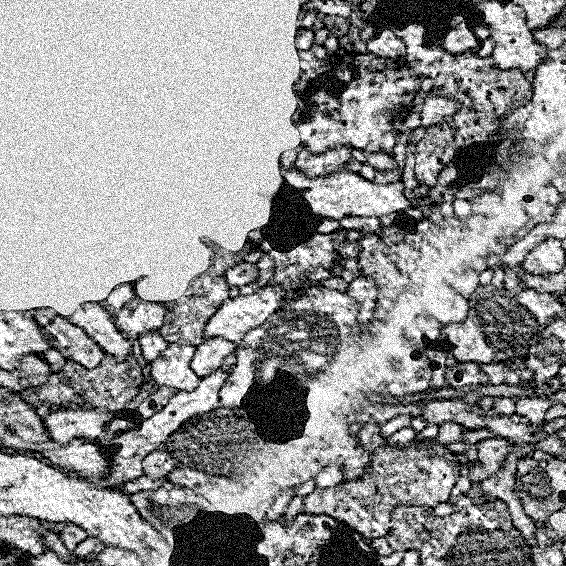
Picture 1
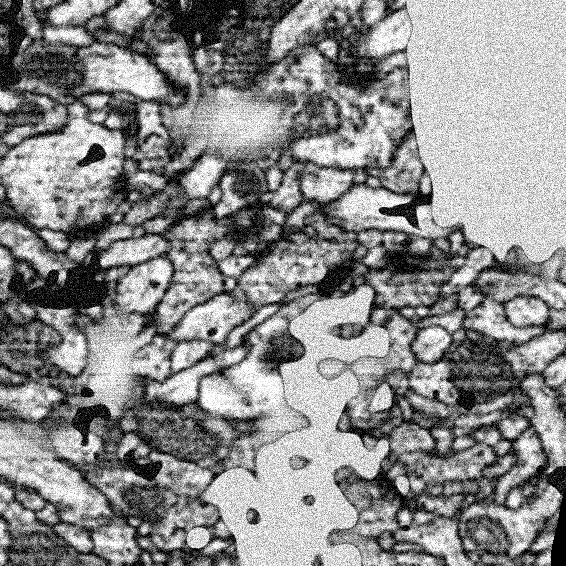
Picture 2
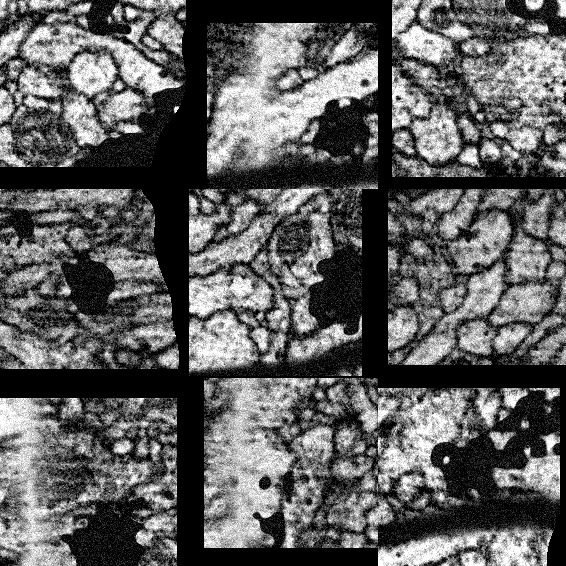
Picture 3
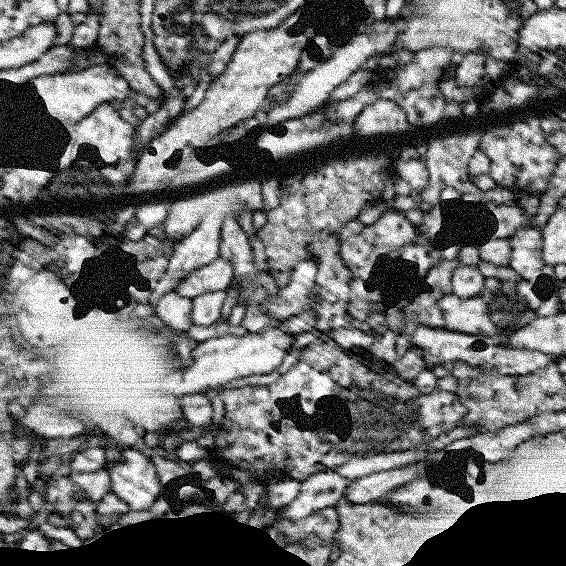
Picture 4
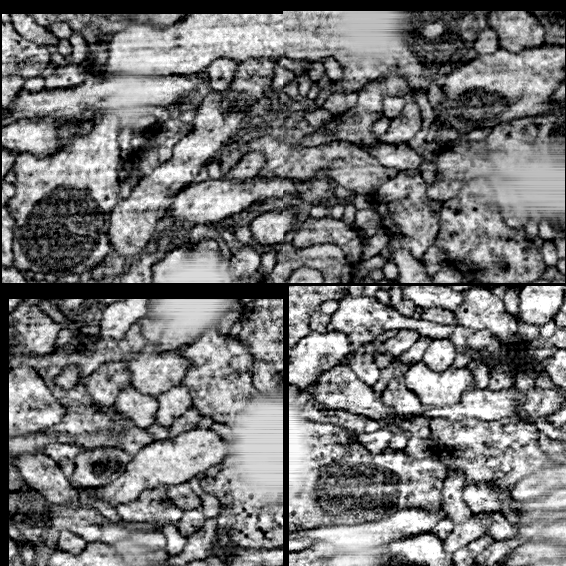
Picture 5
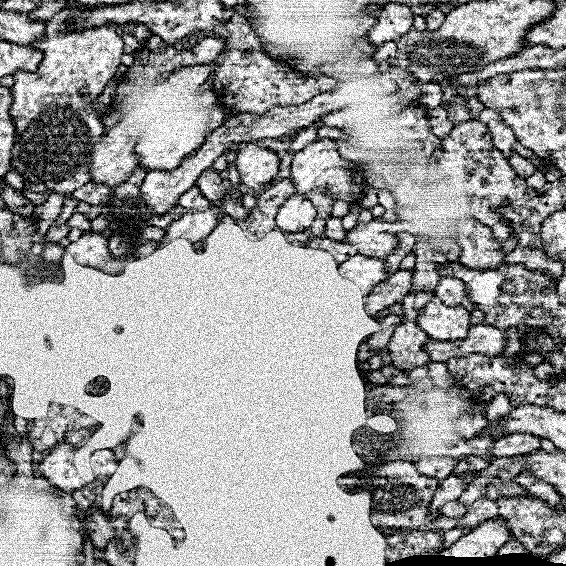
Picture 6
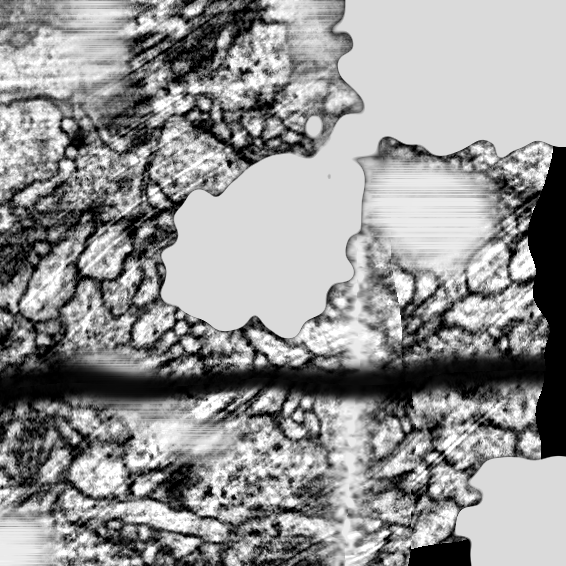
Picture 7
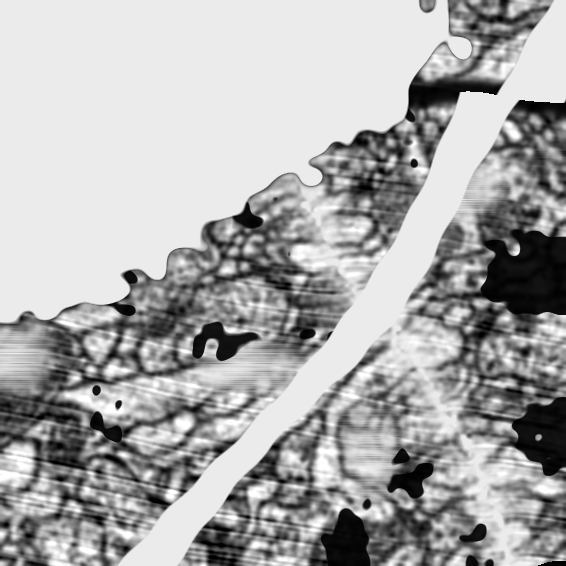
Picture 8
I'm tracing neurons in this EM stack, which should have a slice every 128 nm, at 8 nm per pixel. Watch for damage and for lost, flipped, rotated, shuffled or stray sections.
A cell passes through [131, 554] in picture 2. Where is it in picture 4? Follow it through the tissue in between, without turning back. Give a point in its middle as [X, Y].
[135, 480]

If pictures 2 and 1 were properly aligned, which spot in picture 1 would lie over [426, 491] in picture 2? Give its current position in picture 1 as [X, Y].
[472, 451]

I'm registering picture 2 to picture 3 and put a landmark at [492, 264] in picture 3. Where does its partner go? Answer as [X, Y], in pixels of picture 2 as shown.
[161, 295]

